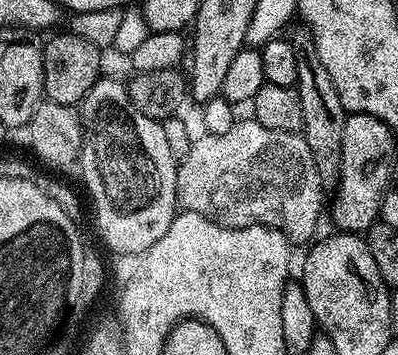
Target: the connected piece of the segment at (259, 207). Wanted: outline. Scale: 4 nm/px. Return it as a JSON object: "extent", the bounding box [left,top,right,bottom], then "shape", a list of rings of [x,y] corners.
{"extent":[177,120,323,243],"shape":[[[237,120],[226,135],[202,133],[194,141],[187,160],[177,167],[177,197],[185,210],[202,214],[220,226],[271,226],[286,234],[290,243],[314,241],[321,222],[321,186],[323,180],[315,168],[315,159],[307,140],[300,134],[275,132],[275,128],[263,128],[256,120]]]}

